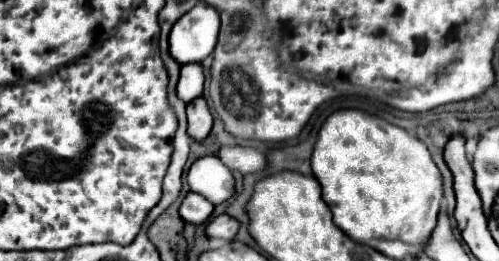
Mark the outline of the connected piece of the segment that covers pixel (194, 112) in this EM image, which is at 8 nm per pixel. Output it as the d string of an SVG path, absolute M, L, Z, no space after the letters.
M200 97L186 107L188 115L188 135L192 141L204 141L212 129L212 115L206 107L206 101Z

